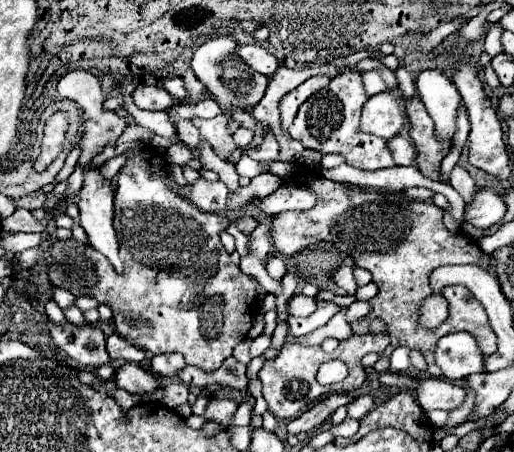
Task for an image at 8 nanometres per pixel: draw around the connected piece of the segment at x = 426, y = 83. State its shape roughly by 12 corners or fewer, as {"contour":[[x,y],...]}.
{"contour":[[435,69],[415,85],[435,121],[435,137],[453,145],[461,97]]}

